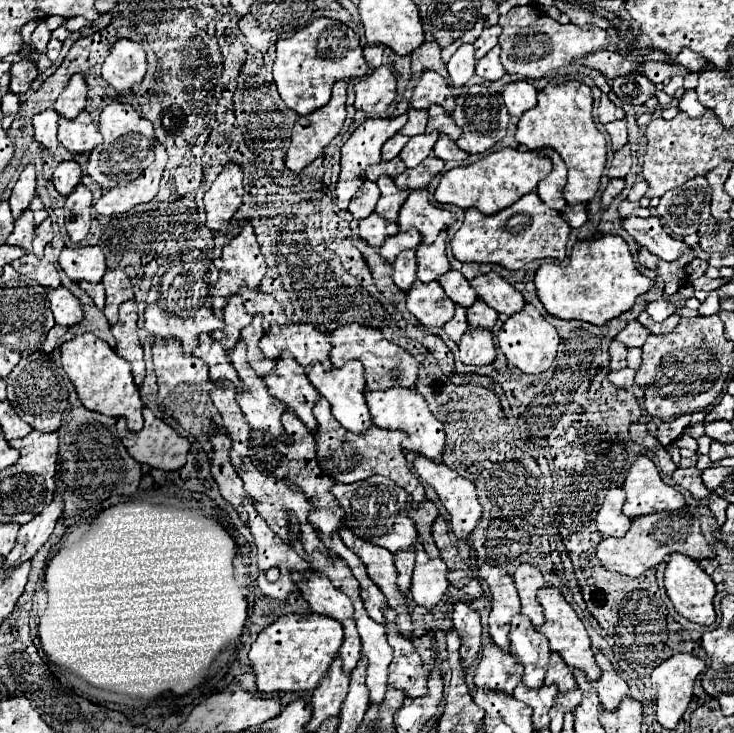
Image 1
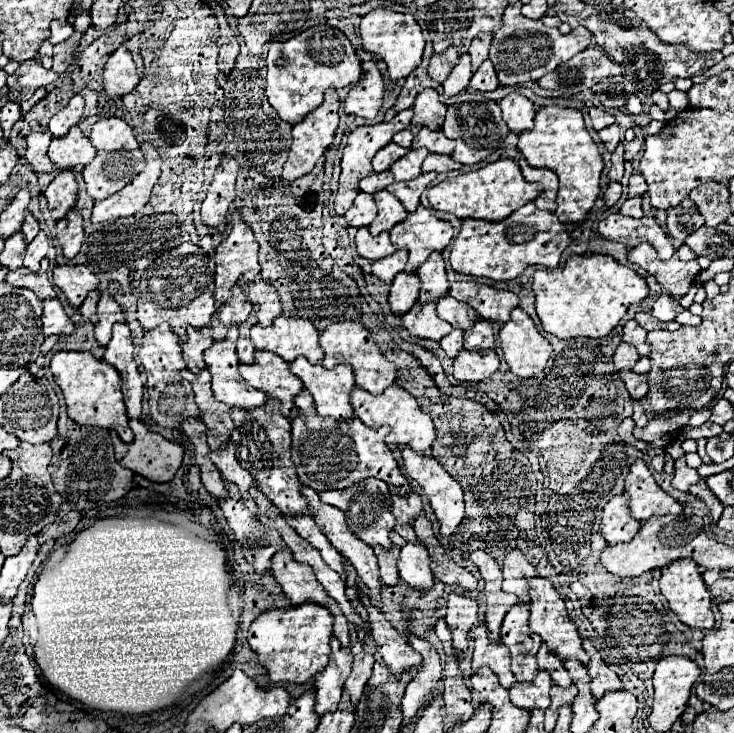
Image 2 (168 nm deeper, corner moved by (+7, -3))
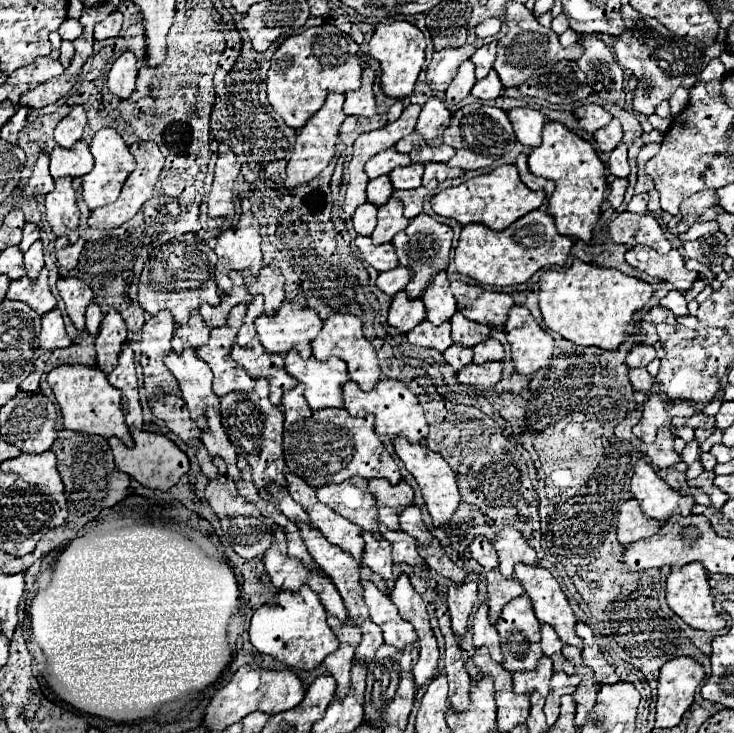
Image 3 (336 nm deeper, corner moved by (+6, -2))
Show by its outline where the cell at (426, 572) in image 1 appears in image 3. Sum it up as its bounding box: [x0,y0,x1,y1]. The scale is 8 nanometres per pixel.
[379,523,427,569]

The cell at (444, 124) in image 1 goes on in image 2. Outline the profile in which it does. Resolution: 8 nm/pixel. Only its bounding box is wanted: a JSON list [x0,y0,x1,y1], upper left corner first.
[412,128,454,154]

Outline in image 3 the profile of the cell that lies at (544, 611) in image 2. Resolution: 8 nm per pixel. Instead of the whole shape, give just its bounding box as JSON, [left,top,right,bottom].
[515,563,583,649]

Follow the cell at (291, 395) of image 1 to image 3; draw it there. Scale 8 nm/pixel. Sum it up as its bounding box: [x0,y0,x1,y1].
[231,339,299,405]

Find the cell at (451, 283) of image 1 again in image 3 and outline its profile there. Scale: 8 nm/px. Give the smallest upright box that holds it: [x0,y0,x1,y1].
[451,311,489,347]

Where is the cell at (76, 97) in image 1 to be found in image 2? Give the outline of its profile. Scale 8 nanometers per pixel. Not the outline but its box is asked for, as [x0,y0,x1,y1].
[50,94,84,138]

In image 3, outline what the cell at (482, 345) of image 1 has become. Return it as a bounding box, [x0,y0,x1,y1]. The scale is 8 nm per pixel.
[457,361,501,387]

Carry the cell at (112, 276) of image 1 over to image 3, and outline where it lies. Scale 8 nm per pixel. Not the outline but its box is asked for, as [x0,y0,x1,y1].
[97,309,127,373]

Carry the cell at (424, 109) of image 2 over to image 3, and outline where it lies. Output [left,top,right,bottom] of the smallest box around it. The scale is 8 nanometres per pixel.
[415,97,451,145]

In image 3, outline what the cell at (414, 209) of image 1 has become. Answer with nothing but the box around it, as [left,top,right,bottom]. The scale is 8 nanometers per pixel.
[391,213,453,297]

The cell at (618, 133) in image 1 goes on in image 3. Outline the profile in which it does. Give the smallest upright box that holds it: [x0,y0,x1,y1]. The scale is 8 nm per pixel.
[593,119,623,153]

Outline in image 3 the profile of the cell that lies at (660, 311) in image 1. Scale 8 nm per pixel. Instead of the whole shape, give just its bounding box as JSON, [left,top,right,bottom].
[659,291,689,317]

